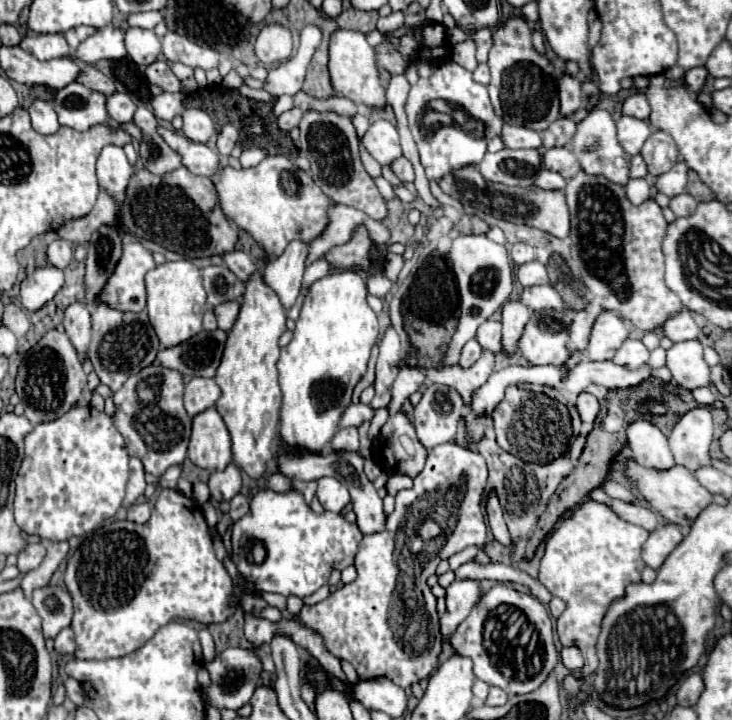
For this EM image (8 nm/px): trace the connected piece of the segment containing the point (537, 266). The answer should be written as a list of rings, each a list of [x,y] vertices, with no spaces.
[[[531,261],[531,263],[521,265],[519,271],[517,271],[517,277],[519,277],[519,283],[521,283],[523,287],[547,285],[547,283],[549,283],[547,269],[545,269],[545,265],[539,263],[539,261]]]

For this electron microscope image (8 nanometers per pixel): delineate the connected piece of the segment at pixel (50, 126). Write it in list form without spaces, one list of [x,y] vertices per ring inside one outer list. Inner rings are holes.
[[[37,99],[29,107],[29,115],[31,115],[31,123],[33,123],[35,131],[39,131],[43,135],[51,135],[61,127],[59,121],[57,121],[57,113],[55,113],[53,105],[47,103],[47,101],[39,101]]]

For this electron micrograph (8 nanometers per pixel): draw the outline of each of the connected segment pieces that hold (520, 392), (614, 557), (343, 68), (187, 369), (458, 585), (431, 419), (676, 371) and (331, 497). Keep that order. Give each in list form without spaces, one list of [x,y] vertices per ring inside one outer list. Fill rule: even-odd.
[[[519,387],[507,389],[507,399],[503,399],[503,403],[499,403],[495,409],[493,421],[499,447],[527,463],[537,465],[559,459],[567,451],[569,439],[573,435],[571,415],[563,403],[547,397],[545,393],[533,393]]]
[[[591,499],[573,509],[571,515],[563,519],[559,527],[555,527],[553,533],[547,537],[545,555],[539,567],[539,581],[551,591],[553,597],[559,597],[567,603],[567,609],[557,619],[557,635],[561,645],[575,645],[585,657],[581,677],[569,673],[563,679],[567,701],[573,701],[579,695],[585,679],[591,677],[595,673],[595,667],[599,665],[595,643],[609,603],[623,595],[629,583],[641,581],[641,571],[645,567],[641,559],[641,545],[647,541],[647,537],[649,531],[625,523],[607,505]]]
[[[335,31],[329,45],[329,73],[337,95],[343,95],[353,103],[377,109],[385,109],[389,105],[385,97],[385,85],[377,67],[375,49],[367,43],[365,35],[357,31]]]
[[[223,329],[201,331],[199,335],[191,337],[187,343],[181,343],[171,349],[161,349],[155,363],[177,369],[185,377],[193,377],[193,375],[215,377],[225,341],[227,341],[227,333]]]
[[[455,581],[447,587],[447,611],[439,621],[443,641],[449,641],[461,621],[469,615],[479,599],[479,591],[481,589],[477,581]]]
[[[429,385],[415,407],[415,429],[419,441],[433,449],[435,445],[453,441],[457,433],[457,425],[461,421],[463,399],[461,395],[443,385]]]
[[[681,341],[667,351],[667,367],[673,381],[683,389],[697,389],[711,385],[711,367],[703,359],[703,345],[699,341]]]
[[[321,477],[319,479],[317,499],[325,507],[325,511],[333,511],[333,513],[339,513],[349,503],[347,489],[335,477]]]

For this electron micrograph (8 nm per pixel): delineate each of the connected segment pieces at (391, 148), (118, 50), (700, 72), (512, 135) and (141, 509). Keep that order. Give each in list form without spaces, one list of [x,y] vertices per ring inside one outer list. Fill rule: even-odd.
[[[383,119],[371,123],[367,133],[363,135],[363,145],[381,165],[391,165],[397,157],[401,157],[399,133],[395,125]]]
[[[113,25],[97,29],[95,35],[87,37],[77,49],[75,59],[81,63],[95,63],[99,59],[121,59],[125,57],[125,43],[123,31],[115,29]]]
[[[693,67],[693,69],[689,69],[687,75],[685,75],[685,83],[687,83],[687,87],[691,87],[693,91],[699,91],[701,85],[703,85],[703,81],[705,81],[705,77],[707,77],[707,69],[705,69],[705,67]]]
[[[503,125],[499,137],[503,139],[505,147],[509,147],[509,149],[531,149],[531,147],[539,149],[541,147],[541,135],[527,127]]]
[[[141,503],[141,505],[127,509],[127,519],[133,523],[145,523],[145,521],[149,521],[149,515],[151,515],[149,503]]]

